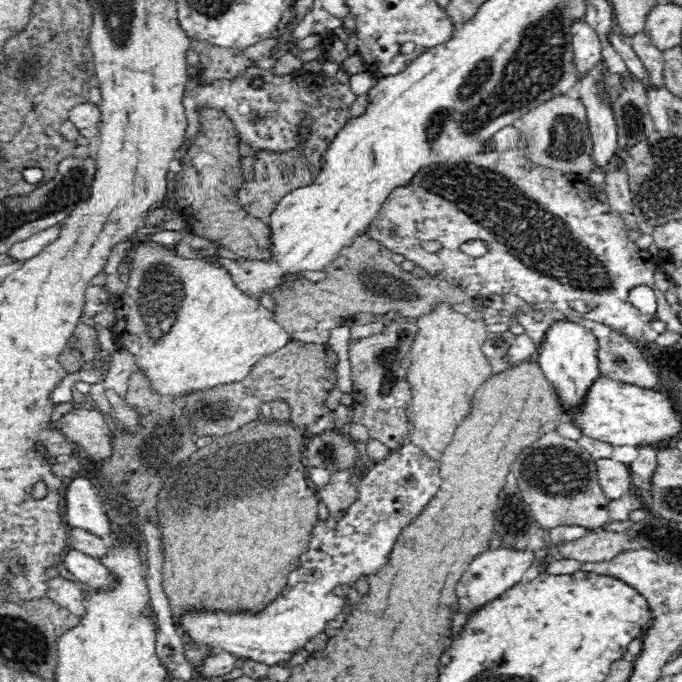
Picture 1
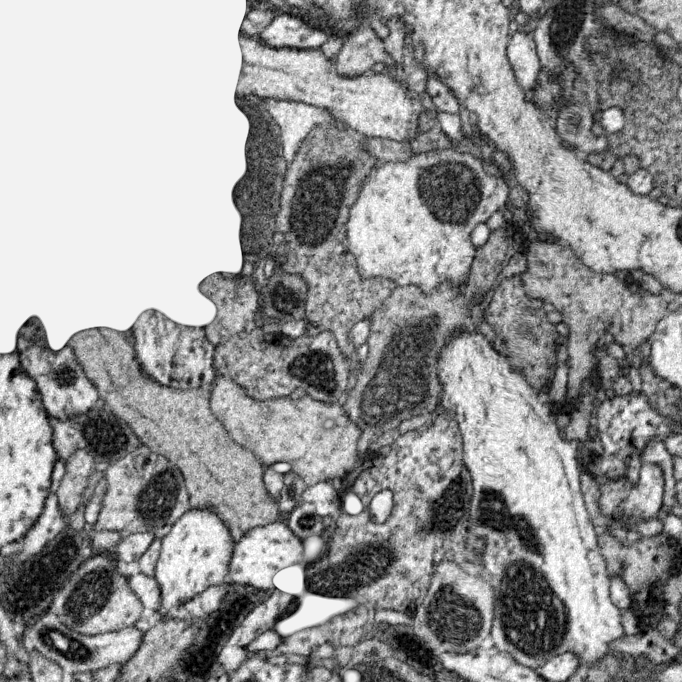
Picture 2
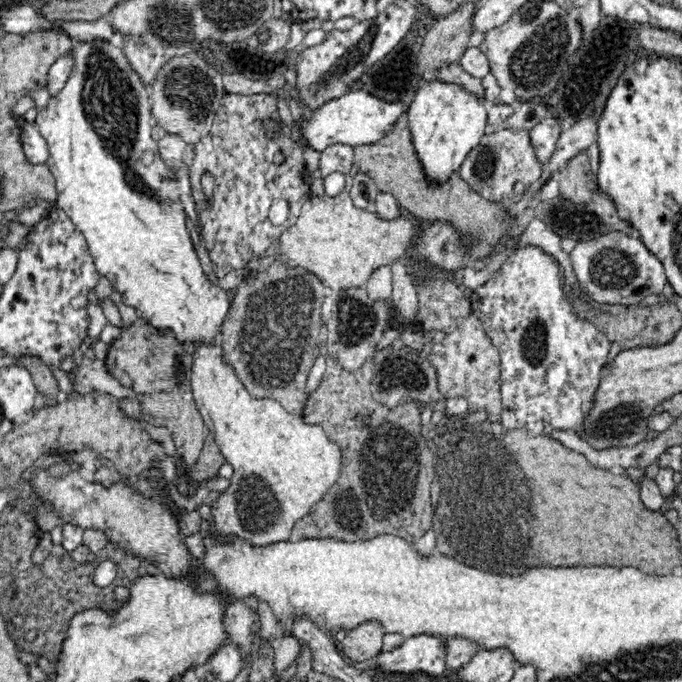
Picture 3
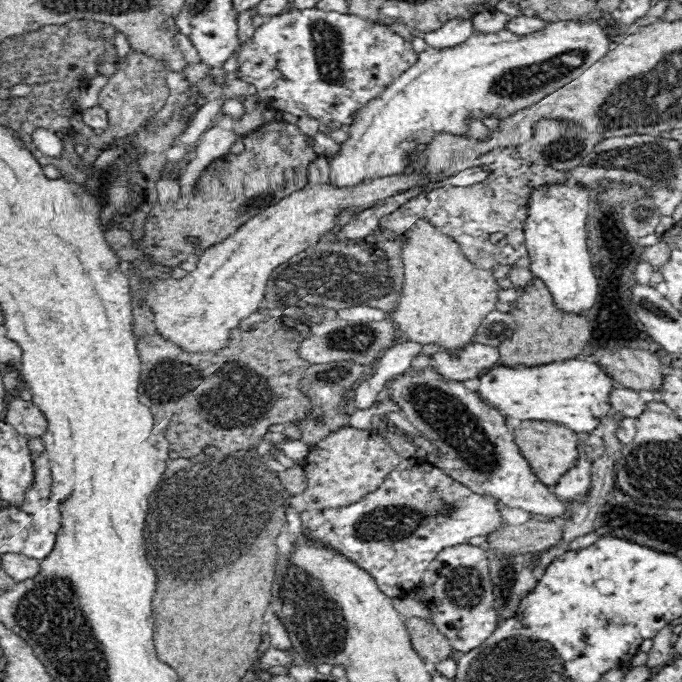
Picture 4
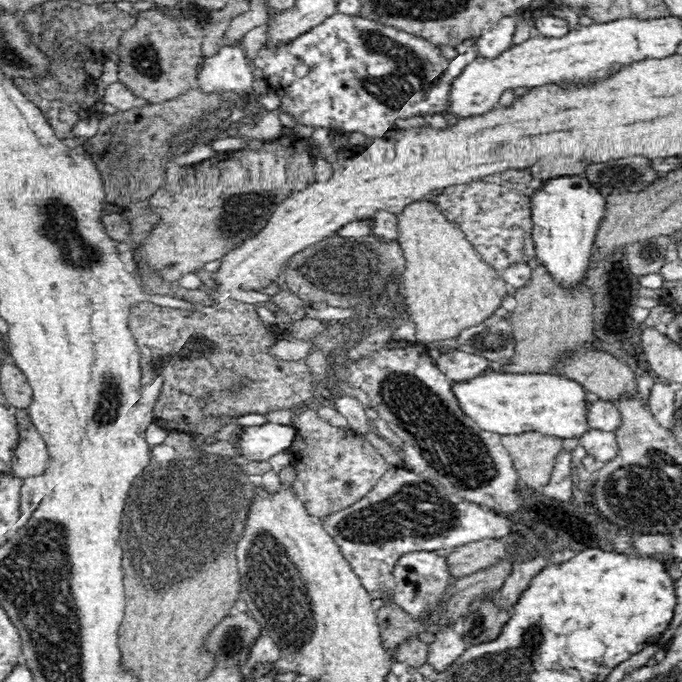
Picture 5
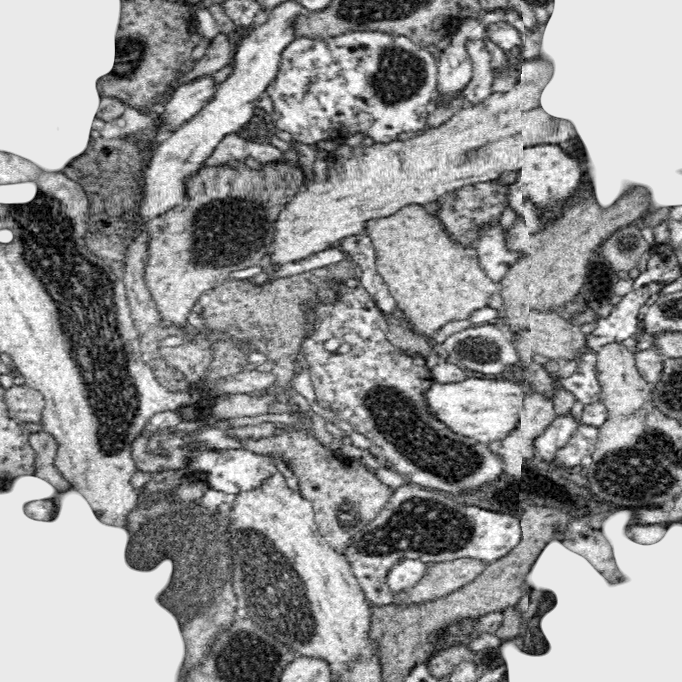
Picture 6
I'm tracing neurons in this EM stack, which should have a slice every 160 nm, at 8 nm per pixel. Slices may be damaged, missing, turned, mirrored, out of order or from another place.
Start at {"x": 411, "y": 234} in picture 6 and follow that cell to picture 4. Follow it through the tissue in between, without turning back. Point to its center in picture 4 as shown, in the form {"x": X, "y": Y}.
{"x": 445, "y": 298}

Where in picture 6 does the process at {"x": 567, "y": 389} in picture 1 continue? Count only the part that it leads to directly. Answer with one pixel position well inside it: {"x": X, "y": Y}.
{"x": 545, "y": 175}

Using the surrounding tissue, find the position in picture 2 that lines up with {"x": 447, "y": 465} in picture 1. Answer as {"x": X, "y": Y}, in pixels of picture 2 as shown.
{"x": 189, "y": 399}

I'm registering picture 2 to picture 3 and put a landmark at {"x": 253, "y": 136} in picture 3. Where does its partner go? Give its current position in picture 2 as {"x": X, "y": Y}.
{"x": 394, "y": 558}

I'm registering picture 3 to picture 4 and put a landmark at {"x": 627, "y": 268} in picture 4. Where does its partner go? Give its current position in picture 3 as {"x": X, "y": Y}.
{"x": 326, "y": 58}

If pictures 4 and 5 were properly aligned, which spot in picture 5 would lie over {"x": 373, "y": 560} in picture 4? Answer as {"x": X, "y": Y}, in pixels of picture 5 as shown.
{"x": 354, "y": 560}

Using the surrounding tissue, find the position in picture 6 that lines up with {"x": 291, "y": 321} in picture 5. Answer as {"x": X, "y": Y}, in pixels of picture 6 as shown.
{"x": 280, "y": 346}

